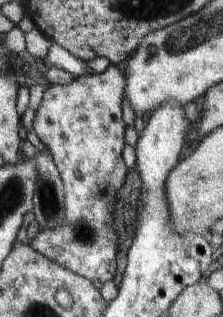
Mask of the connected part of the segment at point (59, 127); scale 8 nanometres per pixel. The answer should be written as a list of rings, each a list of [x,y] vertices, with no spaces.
[[[109,64],[107,70],[99,75],[83,75],[67,85],[48,84],[41,103],[36,110],[33,130],[53,156],[53,163],[59,170],[64,185],[64,204],[66,222],[57,229],[40,231],[30,246],[45,255],[49,261],[59,263],[69,271],[89,280],[106,283],[114,278],[117,267],[117,233],[113,229],[112,208],[117,203],[117,193],[125,183],[128,173],[121,150],[125,143],[125,123],[121,105],[125,95],[125,75],[119,66]]]

